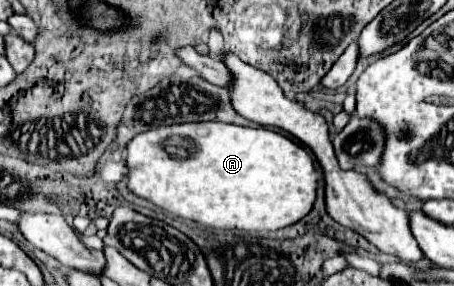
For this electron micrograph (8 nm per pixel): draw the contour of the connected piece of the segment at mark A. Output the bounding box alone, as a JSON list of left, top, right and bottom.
[126,123,318,231]

